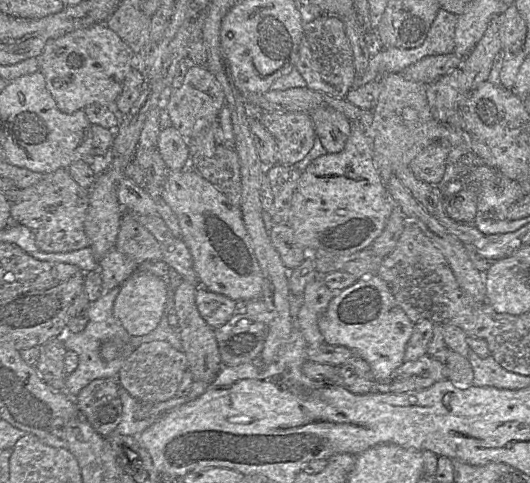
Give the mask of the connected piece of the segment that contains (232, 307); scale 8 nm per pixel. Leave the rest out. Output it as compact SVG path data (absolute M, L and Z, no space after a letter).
M202 287L196 290L195 303L201 318L212 329L223 326L241 310L240 303Z

